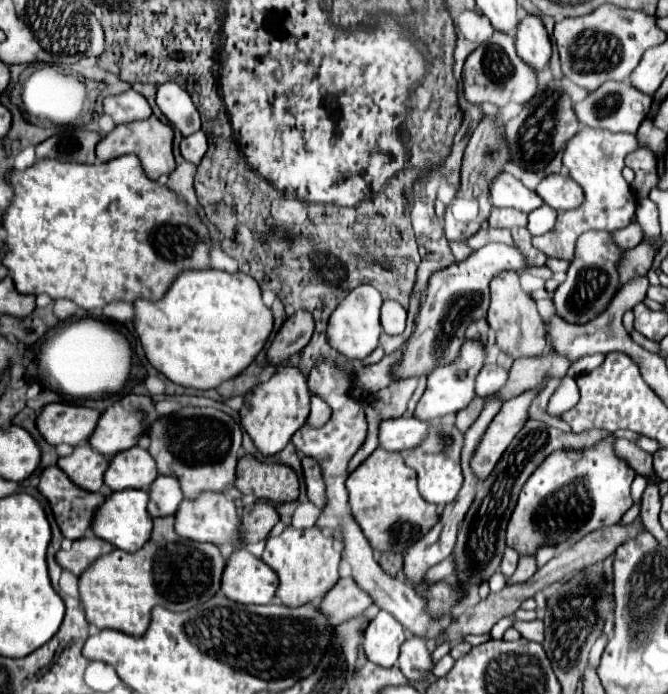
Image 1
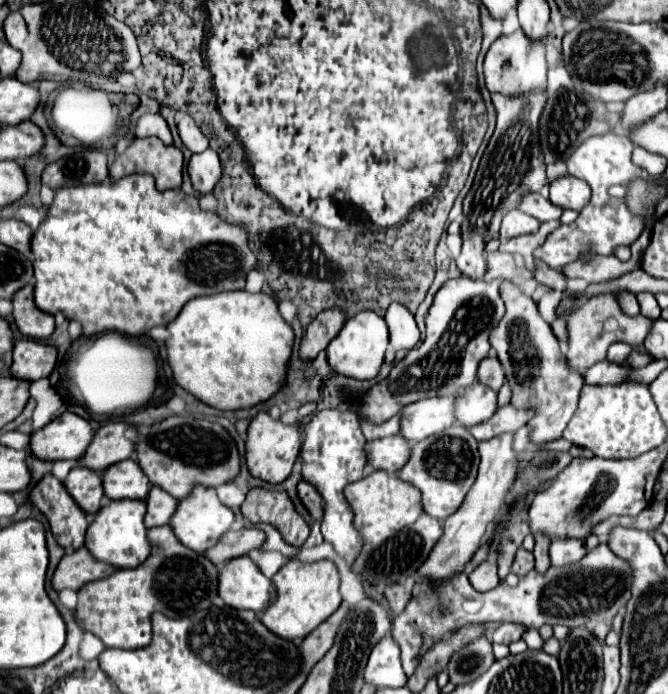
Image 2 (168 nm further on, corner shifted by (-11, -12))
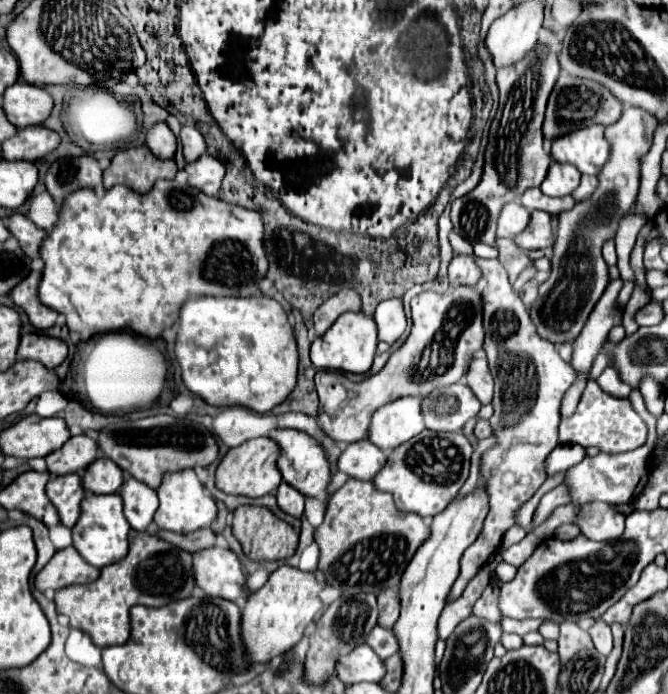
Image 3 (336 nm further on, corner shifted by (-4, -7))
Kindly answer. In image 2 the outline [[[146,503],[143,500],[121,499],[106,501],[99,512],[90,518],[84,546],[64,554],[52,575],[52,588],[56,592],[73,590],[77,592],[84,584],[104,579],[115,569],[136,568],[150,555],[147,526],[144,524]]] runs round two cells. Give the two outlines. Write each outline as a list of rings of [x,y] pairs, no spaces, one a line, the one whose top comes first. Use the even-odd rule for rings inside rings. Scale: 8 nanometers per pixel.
[[[121,499],[106,501],[99,512],[90,518],[84,546],[96,560],[112,565],[114,569],[136,568],[150,555],[147,526],[144,524],[146,503],[143,500]]]
[[[80,546],[64,554],[53,572],[51,585],[56,592],[65,589],[77,592],[84,584],[111,576],[113,571],[112,565],[96,560],[85,546]]]

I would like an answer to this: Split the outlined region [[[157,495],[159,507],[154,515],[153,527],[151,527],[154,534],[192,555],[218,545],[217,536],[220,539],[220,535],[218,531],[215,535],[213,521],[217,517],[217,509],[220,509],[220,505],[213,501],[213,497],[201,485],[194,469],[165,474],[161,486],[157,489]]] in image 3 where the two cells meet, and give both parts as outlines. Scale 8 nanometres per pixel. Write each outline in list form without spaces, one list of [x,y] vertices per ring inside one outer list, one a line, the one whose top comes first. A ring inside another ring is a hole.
[[[194,469],[169,472],[157,489],[159,507],[154,515],[153,527],[158,530],[189,534],[203,528],[213,527],[213,521],[217,517],[217,509],[220,505],[213,501],[213,497],[207,493],[207,489],[201,485]]]
[[[151,527],[151,531],[157,536],[161,536],[161,539],[165,539],[165,541],[180,547],[182,551],[188,551],[192,555],[198,553],[198,551],[203,551],[203,549],[218,545],[217,536],[220,539],[220,535],[218,531],[215,535],[214,529],[215,527],[210,527],[189,532],[189,534],[178,534],[177,532],[158,530]]]

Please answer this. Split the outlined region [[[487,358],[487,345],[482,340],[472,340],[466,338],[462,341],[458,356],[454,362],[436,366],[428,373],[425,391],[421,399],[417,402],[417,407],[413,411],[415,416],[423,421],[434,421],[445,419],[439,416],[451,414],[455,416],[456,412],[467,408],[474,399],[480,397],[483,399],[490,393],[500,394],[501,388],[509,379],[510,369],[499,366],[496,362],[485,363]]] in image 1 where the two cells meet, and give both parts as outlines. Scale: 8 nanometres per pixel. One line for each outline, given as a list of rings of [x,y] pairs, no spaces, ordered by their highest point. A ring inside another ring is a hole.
[[[466,338],[462,341],[458,356],[454,362],[436,366],[428,373],[425,391],[421,395],[421,399],[417,402],[417,407],[413,411],[412,416],[415,416],[423,421],[434,421],[445,419],[439,416],[451,414],[455,416],[456,412],[467,408],[472,404],[474,399],[477,399],[476,394],[476,379],[483,365],[486,365],[487,345],[482,340],[472,340]]]
[[[496,362],[483,365],[483,369],[480,370],[476,379],[477,397],[483,399],[485,396],[489,396],[490,393],[500,394],[501,388],[504,388],[509,379],[509,374],[509,368],[503,368]]]

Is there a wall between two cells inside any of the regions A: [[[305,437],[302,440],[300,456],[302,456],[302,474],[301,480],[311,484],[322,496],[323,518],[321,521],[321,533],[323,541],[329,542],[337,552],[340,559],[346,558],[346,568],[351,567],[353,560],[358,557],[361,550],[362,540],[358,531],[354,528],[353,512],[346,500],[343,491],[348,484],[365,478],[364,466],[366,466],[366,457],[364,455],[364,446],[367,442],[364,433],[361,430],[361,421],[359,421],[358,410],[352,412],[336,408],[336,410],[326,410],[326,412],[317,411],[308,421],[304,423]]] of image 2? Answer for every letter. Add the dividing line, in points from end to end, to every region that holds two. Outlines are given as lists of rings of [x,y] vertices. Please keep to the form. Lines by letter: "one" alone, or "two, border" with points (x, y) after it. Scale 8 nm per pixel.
A: one

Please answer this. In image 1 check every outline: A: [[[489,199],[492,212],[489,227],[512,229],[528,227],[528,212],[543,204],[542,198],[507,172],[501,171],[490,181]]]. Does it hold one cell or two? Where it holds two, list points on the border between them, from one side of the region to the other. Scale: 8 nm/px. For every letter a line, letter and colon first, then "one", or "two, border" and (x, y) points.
A: two, border (492, 207), (515, 207), (527, 213)

